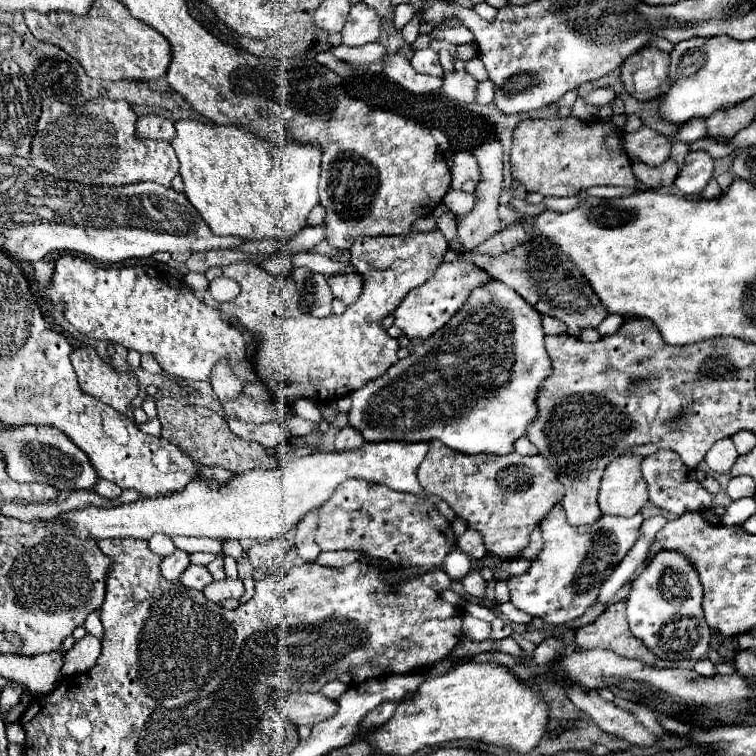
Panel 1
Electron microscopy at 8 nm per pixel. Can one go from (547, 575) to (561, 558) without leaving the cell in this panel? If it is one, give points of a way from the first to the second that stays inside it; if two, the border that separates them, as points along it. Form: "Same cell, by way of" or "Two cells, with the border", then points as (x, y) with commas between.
Same cell, by way of (550, 564)

